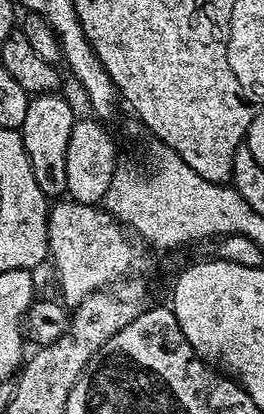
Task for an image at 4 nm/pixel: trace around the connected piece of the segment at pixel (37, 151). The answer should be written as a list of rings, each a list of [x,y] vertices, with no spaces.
[[[55,92],[35,94],[30,97],[25,120],[21,129],[25,158],[29,166],[33,166],[33,178],[37,178],[37,186],[48,198],[59,198],[67,191],[65,178],[65,156],[69,150],[69,136],[73,134],[73,126],[77,113],[65,97]]]

